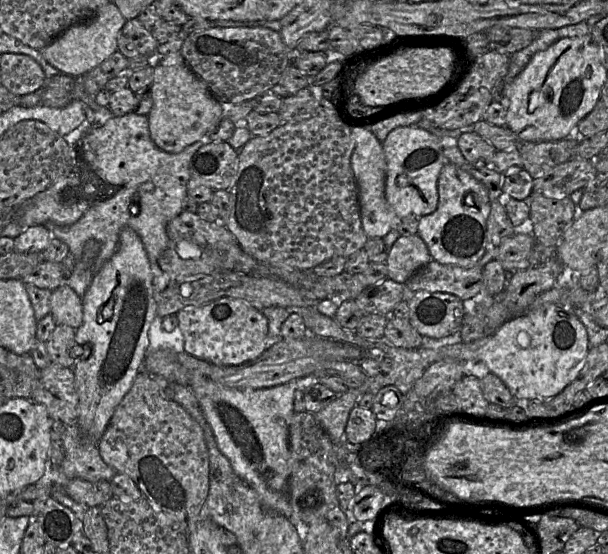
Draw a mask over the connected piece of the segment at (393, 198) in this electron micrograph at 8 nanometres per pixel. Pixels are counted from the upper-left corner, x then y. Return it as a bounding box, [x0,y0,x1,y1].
[382,125,447,219]

